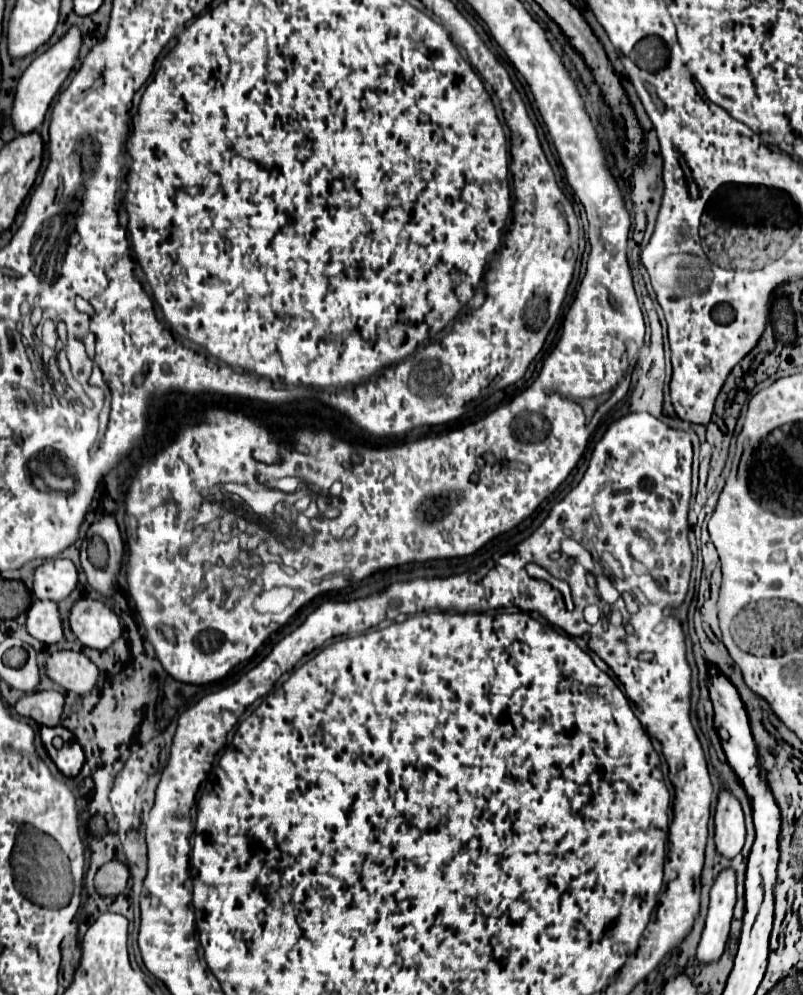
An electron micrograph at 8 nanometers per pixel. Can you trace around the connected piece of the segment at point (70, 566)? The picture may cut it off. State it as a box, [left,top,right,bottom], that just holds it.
[33,558,77,600]

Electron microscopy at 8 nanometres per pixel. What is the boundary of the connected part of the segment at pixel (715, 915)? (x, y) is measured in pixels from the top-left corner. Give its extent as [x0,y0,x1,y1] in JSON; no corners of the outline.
[697,868,735,964]

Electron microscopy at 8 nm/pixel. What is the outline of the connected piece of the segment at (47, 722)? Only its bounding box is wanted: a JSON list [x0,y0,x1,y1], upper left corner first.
[17,690,65,726]

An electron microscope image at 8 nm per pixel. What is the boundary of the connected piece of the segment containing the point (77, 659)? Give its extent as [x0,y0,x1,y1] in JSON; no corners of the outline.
[47,650,99,694]

